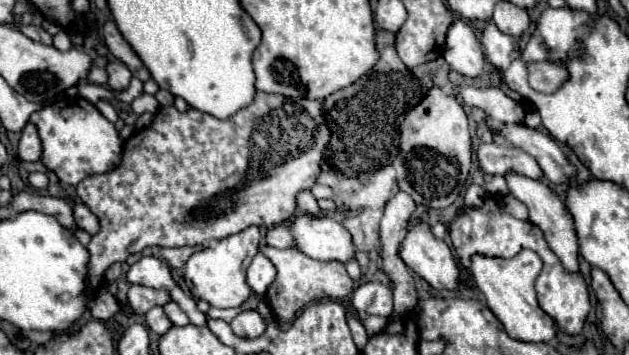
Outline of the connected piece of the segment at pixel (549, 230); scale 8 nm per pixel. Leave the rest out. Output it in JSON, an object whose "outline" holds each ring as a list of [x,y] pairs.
{"outline":[[[507,173],[505,175],[507,179],[507,185],[509,185],[509,193],[523,201],[529,209],[529,221],[535,223],[543,235],[545,235],[545,241],[549,245],[549,249],[559,257],[559,261],[563,263],[563,269],[567,273],[579,273],[579,261],[577,261],[577,235],[575,235],[575,229],[573,229],[573,219],[571,215],[565,211],[565,205],[563,201],[547,187],[543,185],[541,181],[535,181],[535,179],[527,179],[523,175],[515,175],[515,173]]]}

